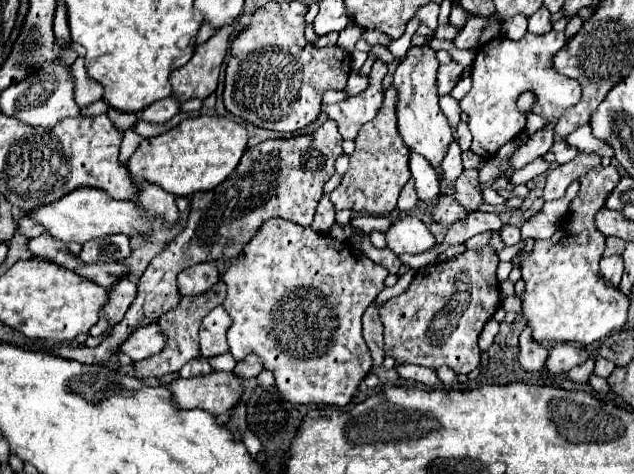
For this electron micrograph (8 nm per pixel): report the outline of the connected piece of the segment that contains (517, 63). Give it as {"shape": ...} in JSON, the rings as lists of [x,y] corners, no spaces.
{"shape":[[[552,30],[550,34],[542,34],[542,36],[534,36],[526,32],[524,38],[518,42],[506,36],[498,36],[478,48],[472,64],[472,88],[458,102],[462,112],[468,114],[468,128],[474,138],[472,140],[474,154],[478,154],[480,158],[492,158],[496,156],[500,146],[504,146],[518,132],[524,130],[526,114],[518,112],[516,108],[516,100],[520,92],[534,90],[537,99],[541,101],[534,104],[533,113],[548,118],[548,122],[558,122],[564,110],[580,102],[580,94],[582,94],[580,84],[576,80],[558,74],[552,66],[554,54],[564,44],[566,44],[564,32]]]}

